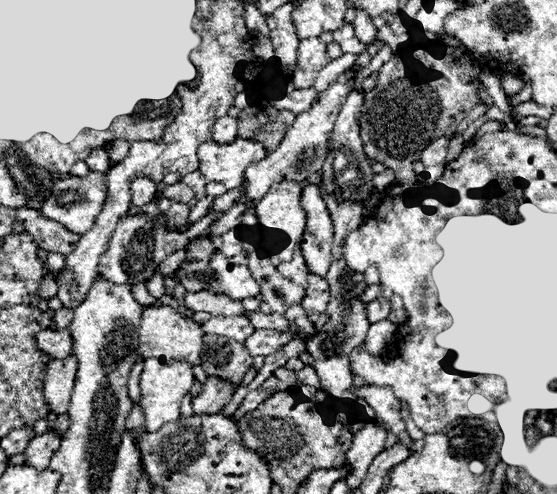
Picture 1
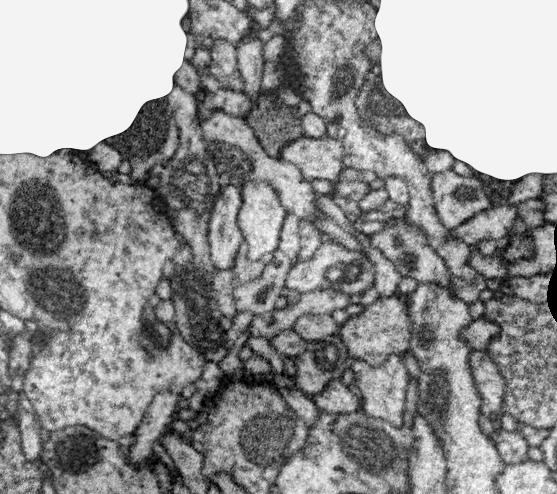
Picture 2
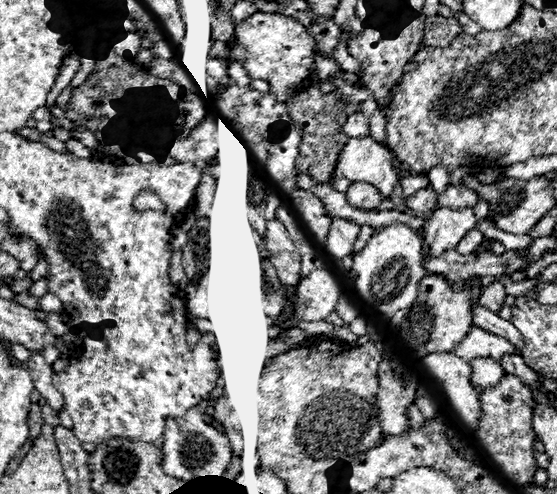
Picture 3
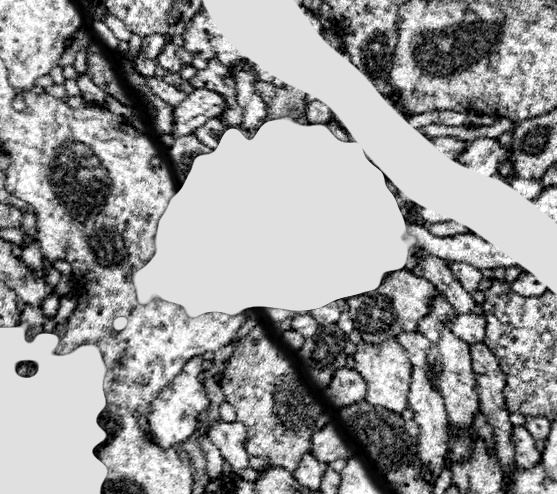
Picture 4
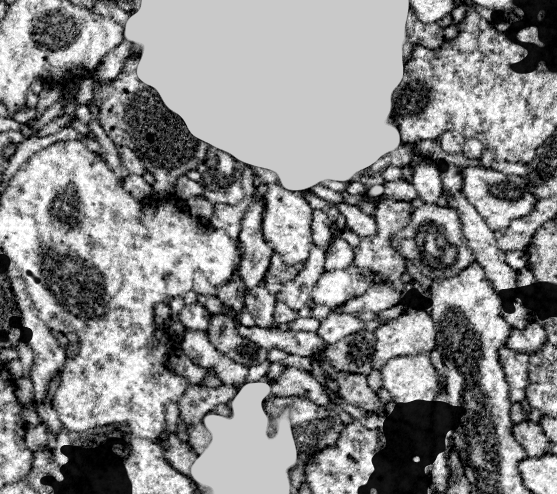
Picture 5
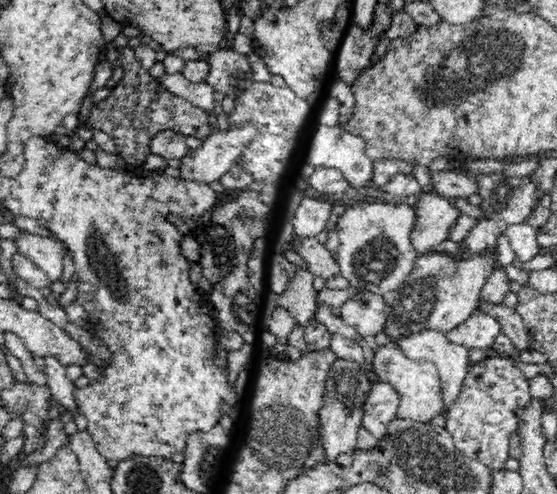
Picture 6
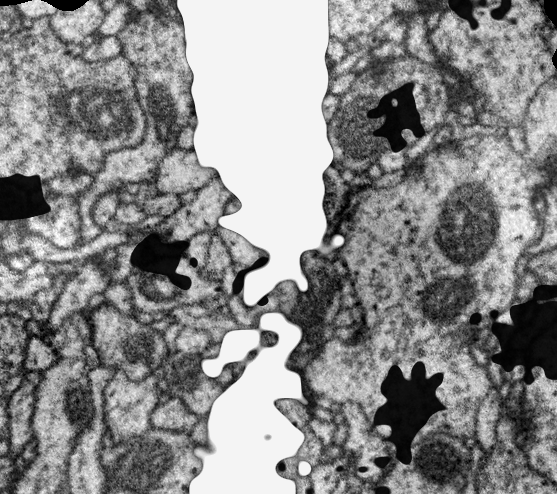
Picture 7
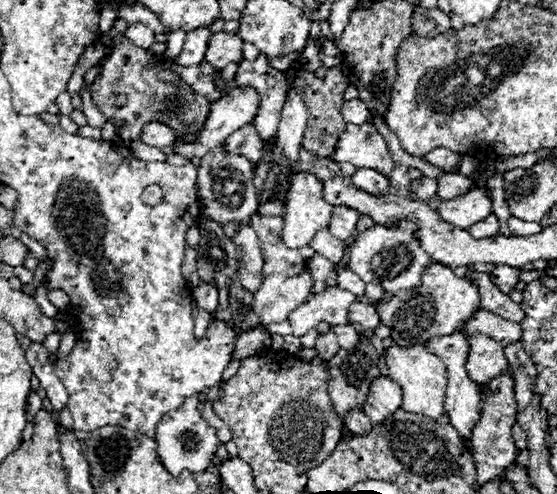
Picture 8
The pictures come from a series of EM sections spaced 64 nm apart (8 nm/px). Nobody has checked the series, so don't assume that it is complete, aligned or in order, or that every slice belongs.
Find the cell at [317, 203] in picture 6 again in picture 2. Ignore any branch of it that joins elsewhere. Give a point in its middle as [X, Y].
[310, 237]

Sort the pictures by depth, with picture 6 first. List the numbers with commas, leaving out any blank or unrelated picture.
6, 3, 8, 4, 7, 2, 1, 5

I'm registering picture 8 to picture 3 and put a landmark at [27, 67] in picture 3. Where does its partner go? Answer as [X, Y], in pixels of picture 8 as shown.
[54, 51]

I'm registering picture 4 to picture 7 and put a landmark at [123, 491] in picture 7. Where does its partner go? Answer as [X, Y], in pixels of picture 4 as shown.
[390, 462]

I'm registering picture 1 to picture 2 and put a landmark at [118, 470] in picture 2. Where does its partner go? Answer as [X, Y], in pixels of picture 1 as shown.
[428, 466]

